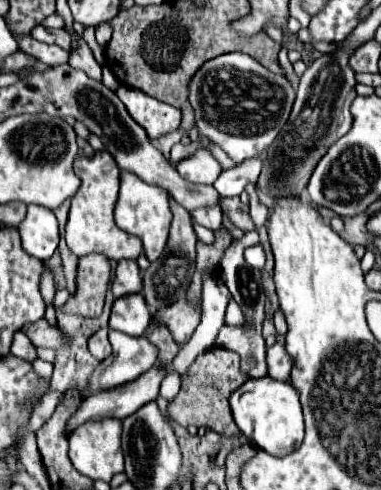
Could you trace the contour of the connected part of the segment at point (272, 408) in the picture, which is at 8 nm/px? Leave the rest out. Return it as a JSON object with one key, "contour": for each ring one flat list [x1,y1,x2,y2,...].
{"contour":[[269,376,255,380,249,378,231,394,229,406,241,434,273,456,291,454,303,442,303,412,299,394,289,382,279,382]]}

